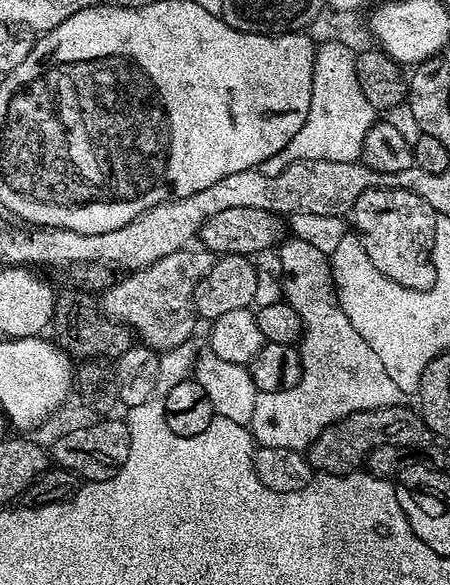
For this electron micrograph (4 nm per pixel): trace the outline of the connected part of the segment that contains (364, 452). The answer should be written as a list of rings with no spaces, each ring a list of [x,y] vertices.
[[[406,405],[381,407],[375,411],[361,411],[344,417],[332,424],[316,441],[306,448],[304,454],[315,472],[327,475],[349,475],[357,472],[366,459],[380,445],[392,445],[399,449],[427,446],[428,428],[426,420],[417,410],[409,411]]]

